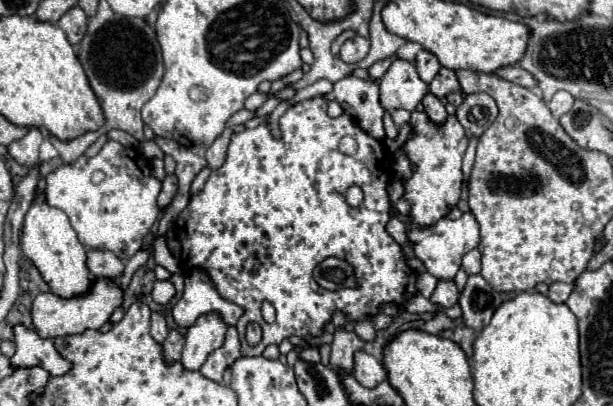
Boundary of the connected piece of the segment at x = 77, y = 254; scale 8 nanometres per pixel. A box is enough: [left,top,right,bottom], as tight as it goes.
[22,193,92,297]

